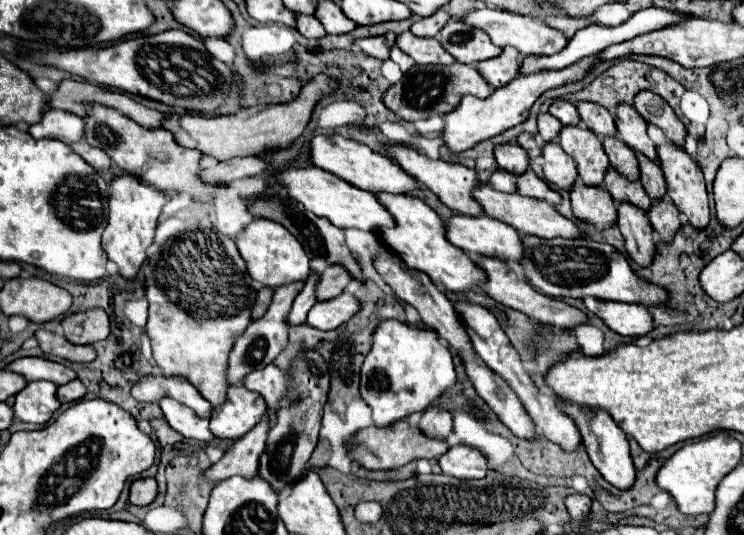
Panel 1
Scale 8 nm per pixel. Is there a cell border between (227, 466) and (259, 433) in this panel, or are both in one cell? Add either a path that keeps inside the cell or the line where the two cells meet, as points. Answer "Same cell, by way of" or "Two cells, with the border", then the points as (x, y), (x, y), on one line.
Same cell, by way of (241, 450)

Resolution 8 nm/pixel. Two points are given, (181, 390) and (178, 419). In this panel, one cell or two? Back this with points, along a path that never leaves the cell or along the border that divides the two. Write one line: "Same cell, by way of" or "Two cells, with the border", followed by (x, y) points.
Two cells, with the border (158, 403), (162, 399), (170, 398), (190, 408), (197, 416), (210, 419)

